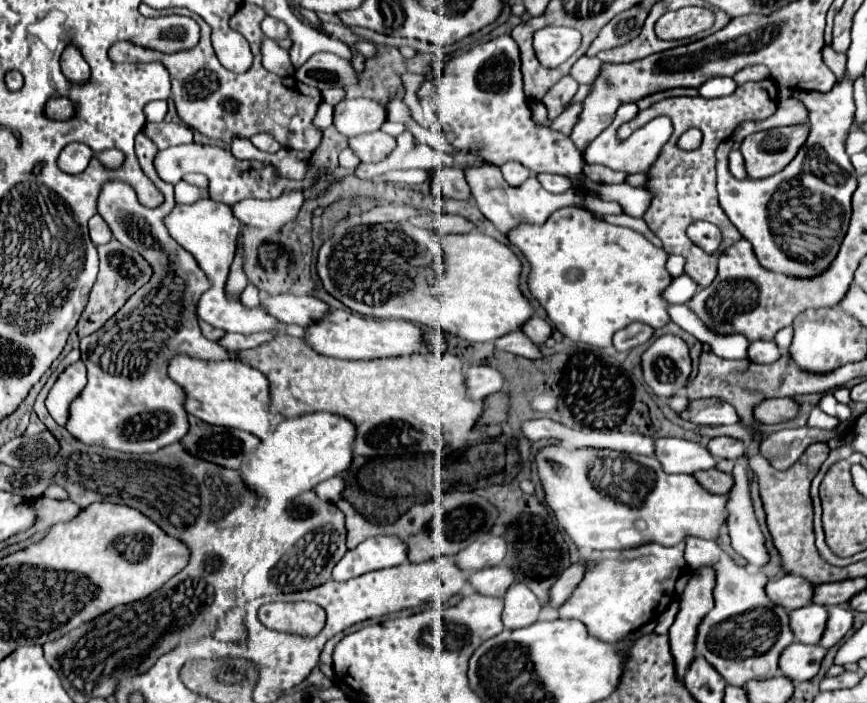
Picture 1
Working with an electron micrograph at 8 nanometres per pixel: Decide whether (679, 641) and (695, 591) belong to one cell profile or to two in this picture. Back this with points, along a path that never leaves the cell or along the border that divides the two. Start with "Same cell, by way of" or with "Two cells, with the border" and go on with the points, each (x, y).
Same cell, by way of (676, 638)

